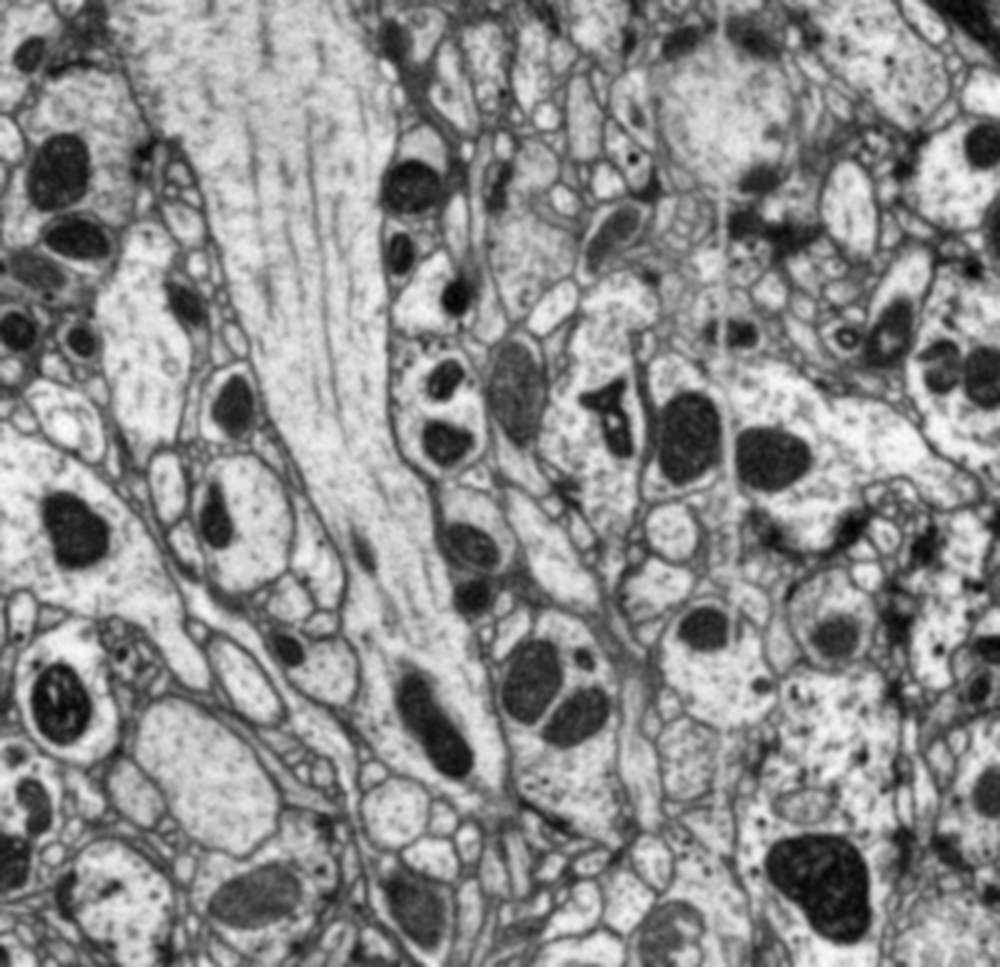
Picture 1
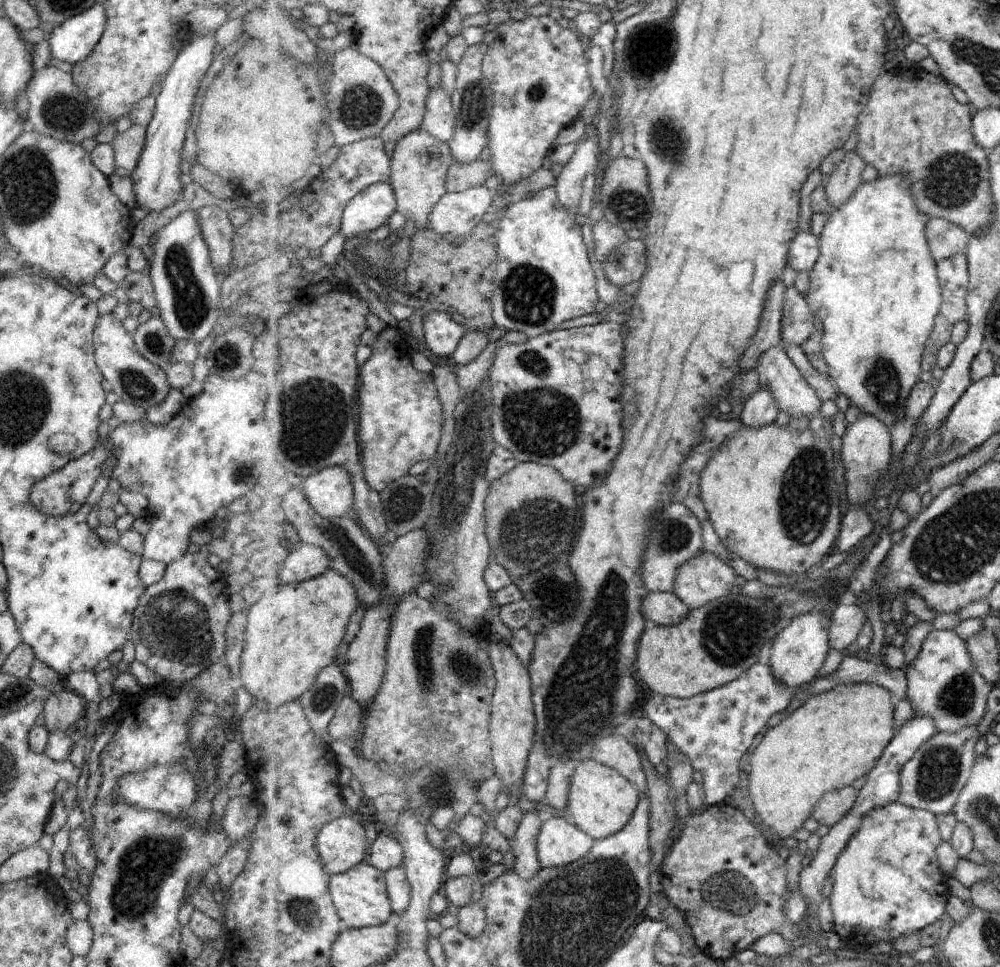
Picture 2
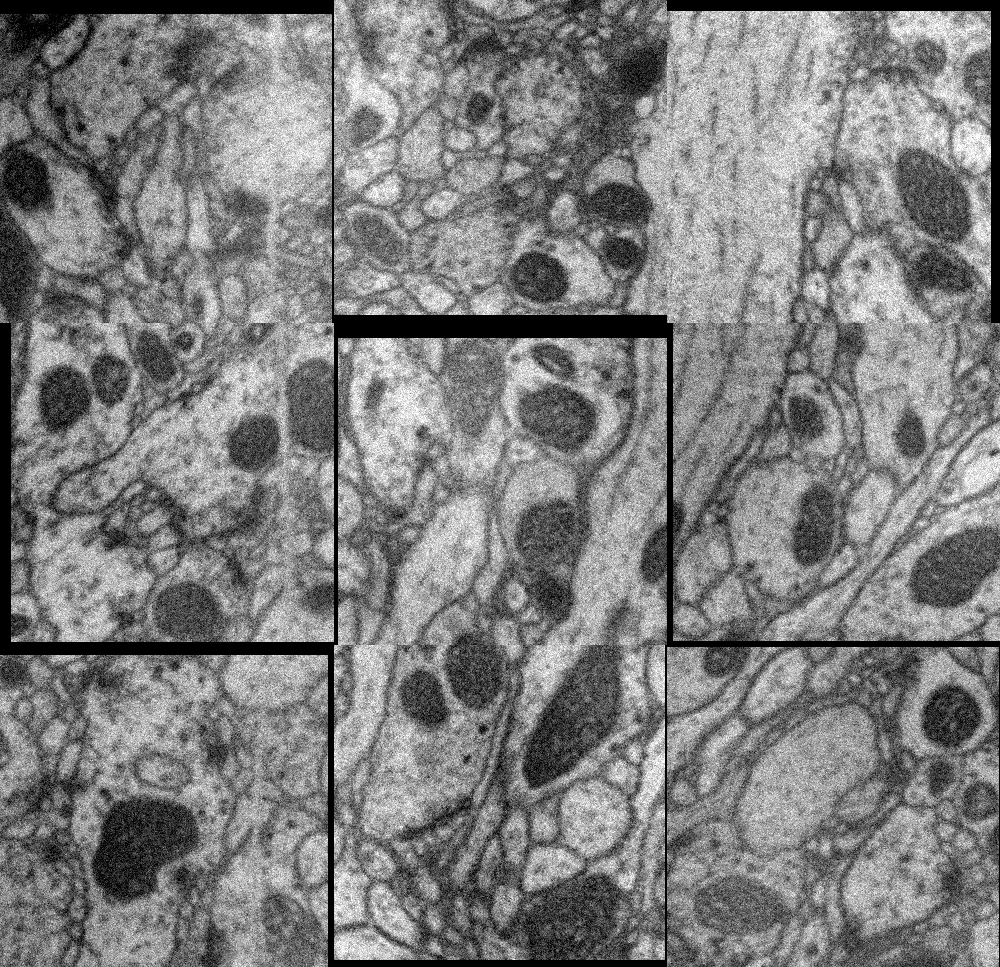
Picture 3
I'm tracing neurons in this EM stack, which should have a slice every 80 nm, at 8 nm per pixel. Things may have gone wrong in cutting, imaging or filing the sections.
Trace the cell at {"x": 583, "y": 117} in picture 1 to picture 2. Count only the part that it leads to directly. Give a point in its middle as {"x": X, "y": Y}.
{"x": 420, "y": 163}

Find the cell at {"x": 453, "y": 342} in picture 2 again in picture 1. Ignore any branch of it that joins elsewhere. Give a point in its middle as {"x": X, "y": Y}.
{"x": 559, "y": 302}

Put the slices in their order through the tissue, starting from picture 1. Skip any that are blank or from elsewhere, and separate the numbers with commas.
1, 3, 2

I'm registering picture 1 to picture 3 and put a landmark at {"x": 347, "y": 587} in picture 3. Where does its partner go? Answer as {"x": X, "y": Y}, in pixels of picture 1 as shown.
{"x": 669, "y": 601}

